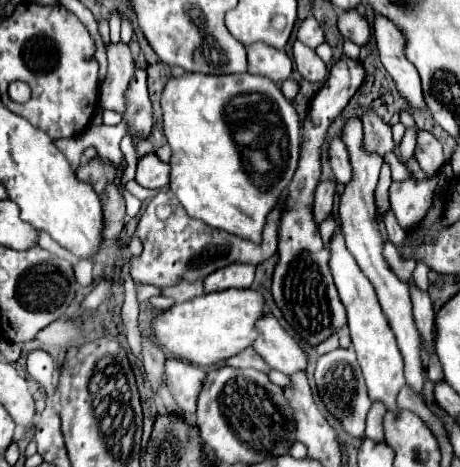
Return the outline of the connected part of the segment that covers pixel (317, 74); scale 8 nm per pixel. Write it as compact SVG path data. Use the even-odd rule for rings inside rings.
M301 42L293 44L293 60L297 66L297 72L307 82L321 82L327 76L327 66L323 60L315 54L315 50L309 50L309 46L303 46Z

